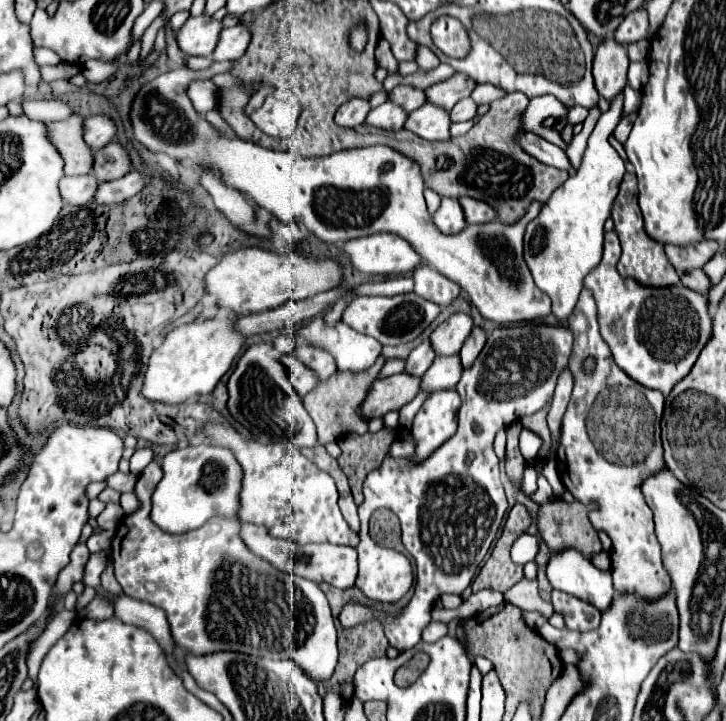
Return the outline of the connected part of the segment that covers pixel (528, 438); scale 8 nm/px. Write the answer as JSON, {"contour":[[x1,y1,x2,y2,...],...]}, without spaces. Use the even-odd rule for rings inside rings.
{"contour":[[523,430,523,432,521,432,521,438,519,438,519,450,521,450,523,458,525,458,527,462,535,460,539,448,541,448,541,440,539,440,539,436,533,434,531,430]]}

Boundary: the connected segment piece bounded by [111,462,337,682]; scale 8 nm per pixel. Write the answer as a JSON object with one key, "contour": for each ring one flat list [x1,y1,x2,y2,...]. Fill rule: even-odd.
{"contour":[[151,462,137,480,135,494,141,502,139,510,125,516,113,540,113,566,117,582,127,596,159,606,167,612,171,634,181,648,193,654,233,650,251,656,269,658,291,658,315,680,325,682,331,678,337,664,337,630,333,624,331,608,325,594,315,582,275,570,263,558,251,554,245,542,239,538,241,524,235,518,215,516,209,518,201,528,185,534,171,534,161,530,149,516,151,496,155,486,163,478,159,462]]}

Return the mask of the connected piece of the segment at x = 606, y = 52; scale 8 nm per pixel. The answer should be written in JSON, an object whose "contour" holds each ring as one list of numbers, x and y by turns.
{"contour":[[607,38,595,52,593,60,593,78,597,92,611,100,615,94,621,94,627,86,627,50,615,38]]}

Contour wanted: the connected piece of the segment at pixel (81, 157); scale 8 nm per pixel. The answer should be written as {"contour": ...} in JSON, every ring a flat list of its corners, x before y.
{"contour":[[77,114,61,122,51,122,51,138,65,160,67,176,91,172,91,158,95,158,95,152,87,148,87,142,83,142,83,122,85,118]]}

